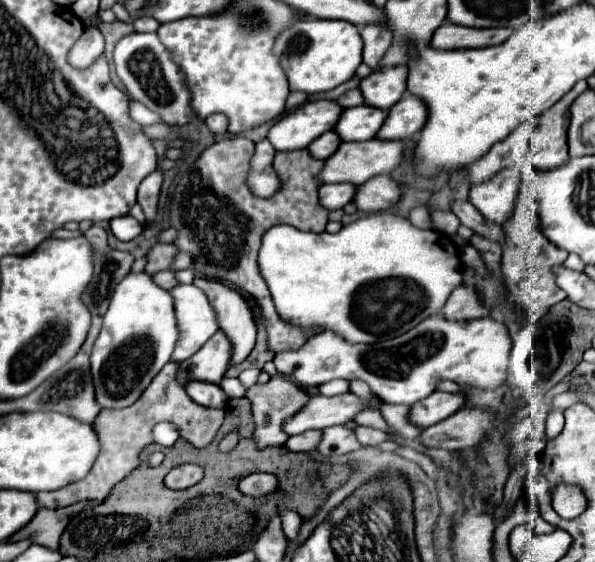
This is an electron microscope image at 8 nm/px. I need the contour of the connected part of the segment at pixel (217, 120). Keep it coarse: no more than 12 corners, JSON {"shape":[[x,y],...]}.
{"shape":[[211,114],[205,120],[215,134],[227,132],[225,114]]}

